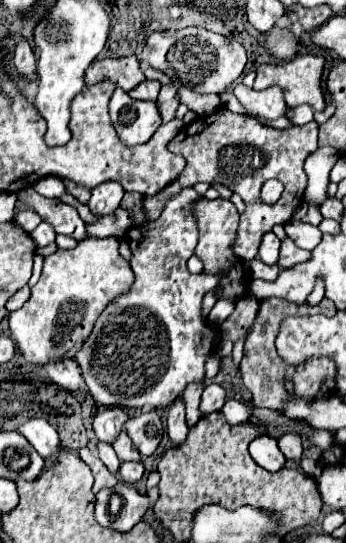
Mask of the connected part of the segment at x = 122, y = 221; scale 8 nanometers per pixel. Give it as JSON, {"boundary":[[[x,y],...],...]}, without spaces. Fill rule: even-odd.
{"boundary":[[[118,208],[110,216],[102,216],[96,222],[88,224],[88,236],[120,238],[122,234],[126,234],[126,230],[132,226],[132,222],[134,222],[132,212],[126,212],[126,210]]]}

